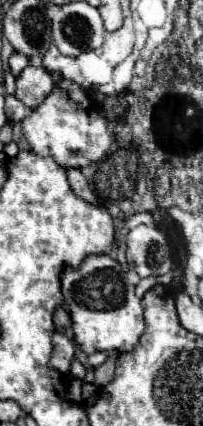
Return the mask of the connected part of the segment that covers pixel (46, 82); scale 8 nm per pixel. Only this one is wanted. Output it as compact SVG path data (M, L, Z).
M28 65L16 79L16 99L20 99L28 109L36 109L54 89L54 81L44 67Z

